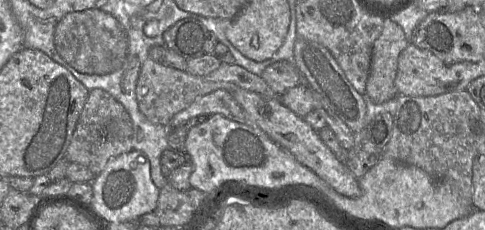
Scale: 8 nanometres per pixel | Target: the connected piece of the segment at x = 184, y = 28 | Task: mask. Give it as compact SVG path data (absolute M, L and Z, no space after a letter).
M182 19L163 34L164 46L184 59L213 55L218 40L204 25L194 19Z

